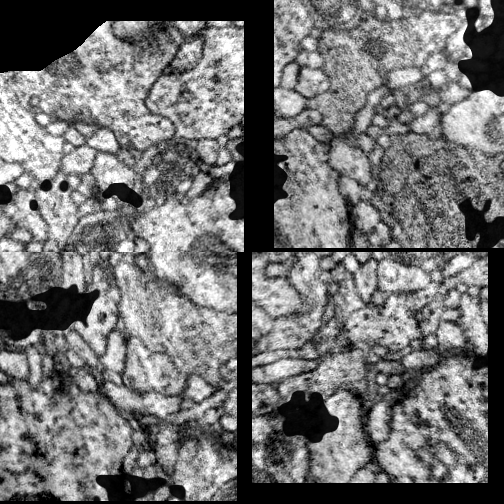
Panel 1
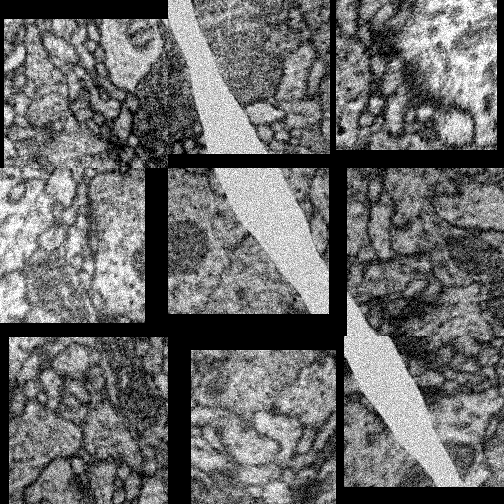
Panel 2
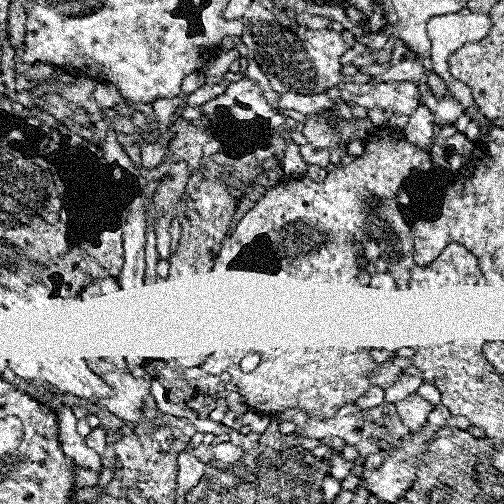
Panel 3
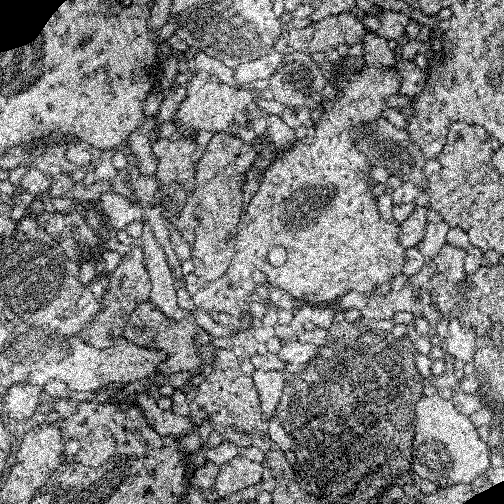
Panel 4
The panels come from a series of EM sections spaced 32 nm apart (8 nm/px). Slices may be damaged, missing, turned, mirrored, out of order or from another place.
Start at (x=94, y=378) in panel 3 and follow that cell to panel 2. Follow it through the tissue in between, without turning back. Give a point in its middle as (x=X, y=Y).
(x=482, y=207)

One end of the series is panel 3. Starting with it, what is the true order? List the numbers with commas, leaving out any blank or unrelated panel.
3, 4, 1, 2

